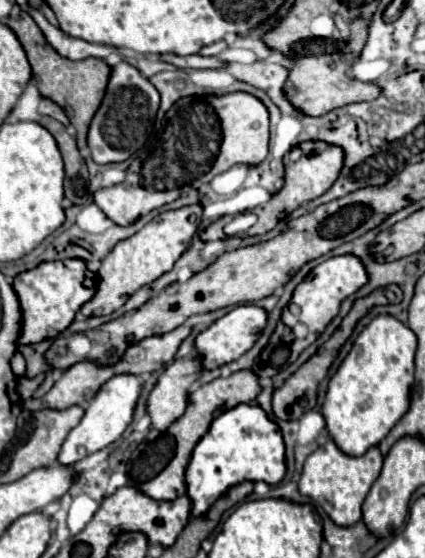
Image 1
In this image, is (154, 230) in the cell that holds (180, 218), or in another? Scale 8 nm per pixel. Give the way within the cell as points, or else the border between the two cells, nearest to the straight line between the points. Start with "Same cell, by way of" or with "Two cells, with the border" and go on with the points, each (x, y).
Same cell, by way of (167, 228)

